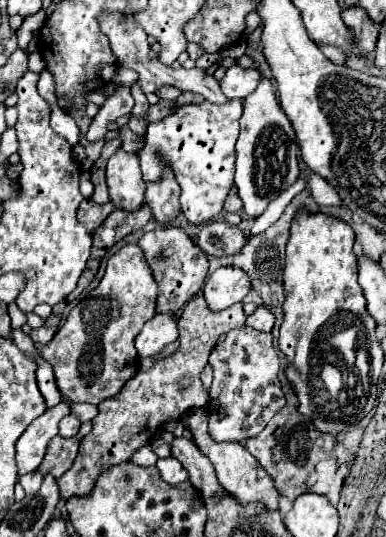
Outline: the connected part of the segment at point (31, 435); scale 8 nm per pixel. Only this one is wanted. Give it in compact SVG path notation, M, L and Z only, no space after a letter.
M62 400L58 406L48 408L40 418L36 418L18 438L16 462L20 476L34 472L42 464L48 442L58 434L58 422L68 414L70 414L70 402Z

